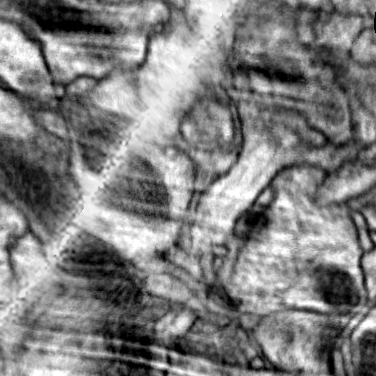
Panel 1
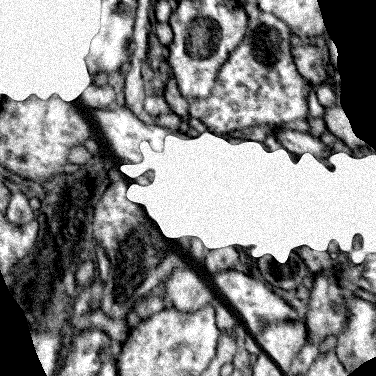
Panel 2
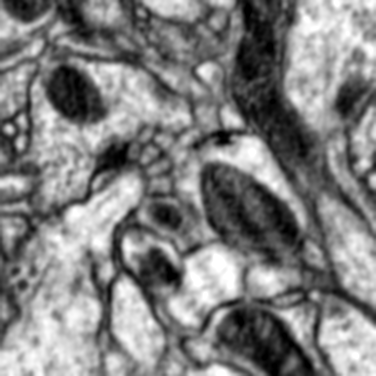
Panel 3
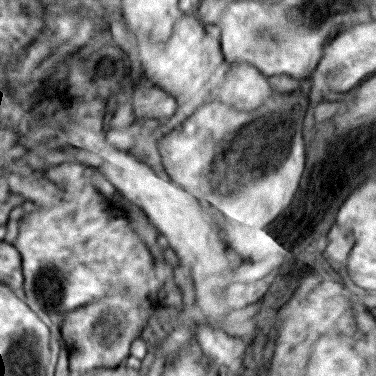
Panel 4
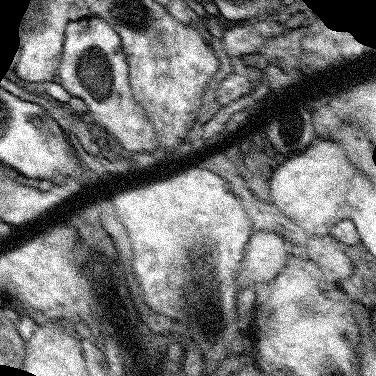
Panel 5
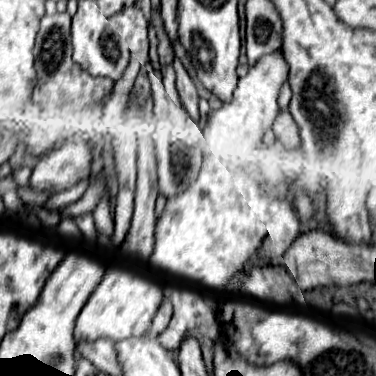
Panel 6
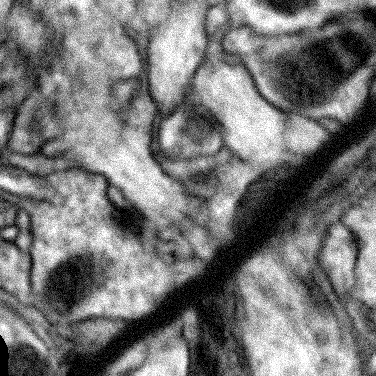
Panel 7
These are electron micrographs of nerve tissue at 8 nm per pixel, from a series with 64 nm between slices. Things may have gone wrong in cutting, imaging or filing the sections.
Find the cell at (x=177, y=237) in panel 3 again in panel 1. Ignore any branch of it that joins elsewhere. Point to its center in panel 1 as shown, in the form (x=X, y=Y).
(x=208, y=165)

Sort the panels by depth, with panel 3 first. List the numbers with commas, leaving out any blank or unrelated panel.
3, 7, 1, 4, 2, 5, 6

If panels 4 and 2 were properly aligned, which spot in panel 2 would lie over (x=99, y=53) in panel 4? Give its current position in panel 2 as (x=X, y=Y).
(x=297, y=278)

